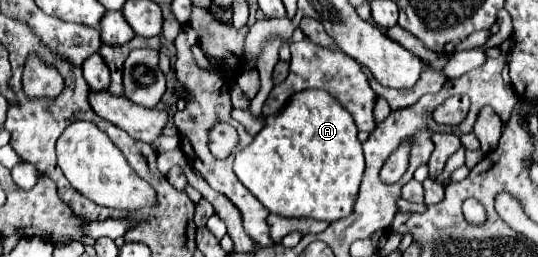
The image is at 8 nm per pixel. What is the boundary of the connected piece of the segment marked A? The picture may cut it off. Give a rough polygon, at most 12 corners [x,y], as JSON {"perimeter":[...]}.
{"perimeter":[[309,89],[235,175],[281,217],[333,223],[365,171],[353,117]]}

